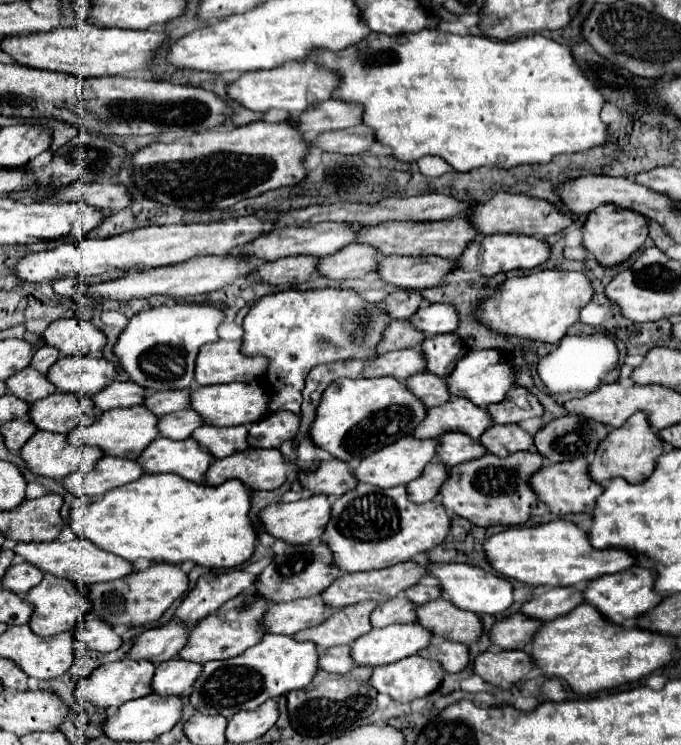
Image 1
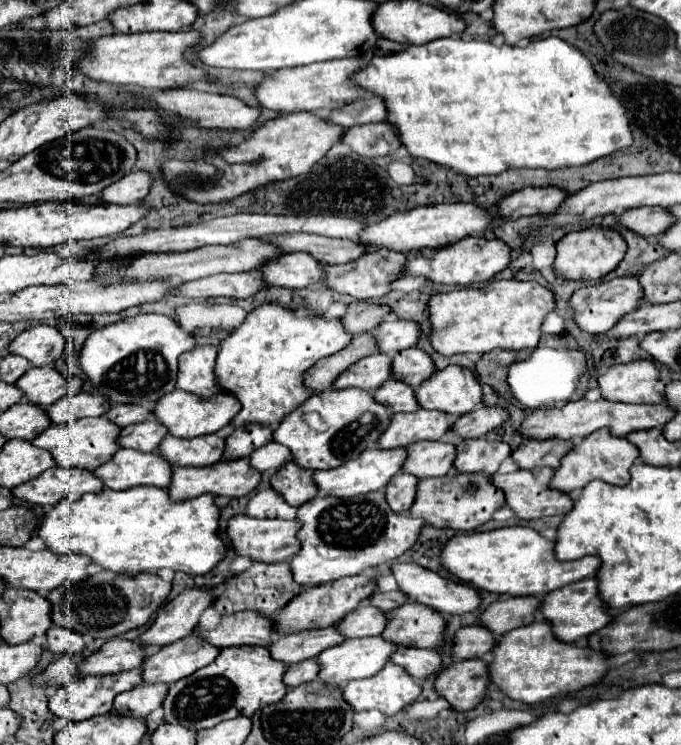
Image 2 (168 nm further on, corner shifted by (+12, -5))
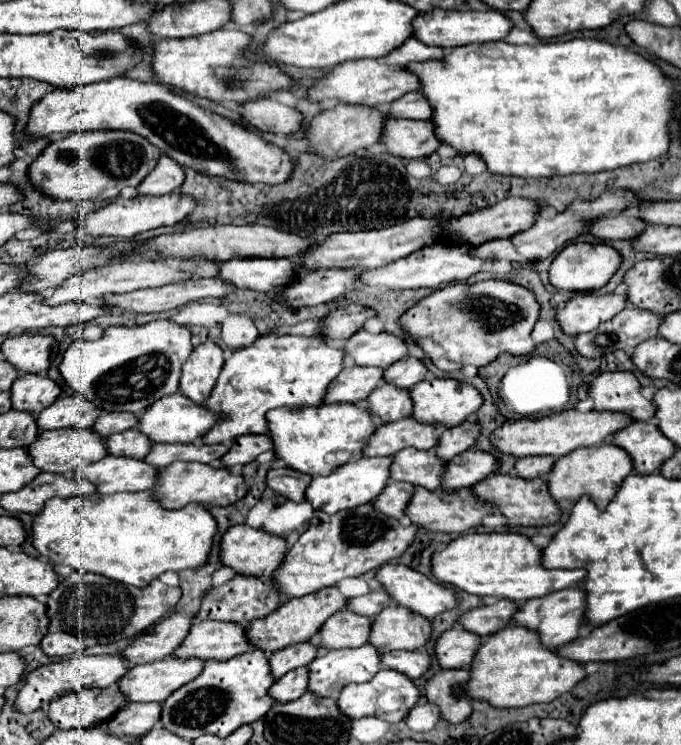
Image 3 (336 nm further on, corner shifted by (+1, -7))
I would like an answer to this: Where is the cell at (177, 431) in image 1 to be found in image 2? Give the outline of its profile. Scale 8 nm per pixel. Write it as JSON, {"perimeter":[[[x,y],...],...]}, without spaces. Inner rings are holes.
{"perimeter":[[[150,418],[148,422],[140,422],[140,424],[122,428],[118,442],[122,448],[154,452],[166,434],[168,434],[168,430],[156,418]]]}

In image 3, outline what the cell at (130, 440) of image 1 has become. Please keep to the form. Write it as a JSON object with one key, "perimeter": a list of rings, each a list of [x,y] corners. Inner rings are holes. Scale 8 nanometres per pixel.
{"perimeter":[[[81,428],[43,430],[43,432],[39,432],[37,440],[27,446],[27,452],[33,458],[33,464],[41,472],[55,472],[55,474],[69,474],[75,468],[83,468],[85,464],[93,464],[107,456],[105,438],[101,438],[99,434],[93,434],[89,430],[81,430]]]}

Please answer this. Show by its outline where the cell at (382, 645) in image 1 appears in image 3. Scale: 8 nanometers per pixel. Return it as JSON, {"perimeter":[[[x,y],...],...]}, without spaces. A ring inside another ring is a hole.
{"perimeter":[[[365,644],[365,646],[359,646],[359,648],[349,648],[349,650],[329,650],[327,654],[317,656],[309,664],[307,690],[313,692],[315,696],[337,698],[345,684],[351,684],[351,682],[359,684],[359,682],[371,680],[371,676],[375,676],[375,672],[379,670],[379,666],[381,666],[379,664],[379,652],[371,644]]]}

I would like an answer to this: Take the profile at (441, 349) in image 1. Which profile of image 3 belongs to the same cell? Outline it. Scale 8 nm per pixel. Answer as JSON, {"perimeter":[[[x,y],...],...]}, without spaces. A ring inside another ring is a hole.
{"perimeter":[[[403,358],[395,364],[391,364],[385,374],[383,374],[383,380],[387,384],[393,384],[397,388],[403,388],[403,390],[409,390],[413,388],[417,382],[425,380],[427,376],[427,368],[423,366],[421,360],[417,358]]]}

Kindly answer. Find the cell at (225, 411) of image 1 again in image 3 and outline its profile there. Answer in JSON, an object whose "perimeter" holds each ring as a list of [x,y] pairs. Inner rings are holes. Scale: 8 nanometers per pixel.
{"perimeter":[[[181,392],[171,394],[167,398],[157,400],[151,404],[141,416],[139,416],[139,430],[155,444],[173,444],[173,442],[195,442],[203,436],[215,422],[219,422],[219,416],[205,410],[203,406],[187,400]]]}

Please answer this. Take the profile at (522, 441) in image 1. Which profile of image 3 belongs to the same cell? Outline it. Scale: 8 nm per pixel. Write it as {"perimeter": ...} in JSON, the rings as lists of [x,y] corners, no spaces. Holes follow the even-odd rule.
{"perimeter":[[[471,448],[447,462],[445,466],[447,482],[443,482],[443,476],[441,476],[441,488],[445,492],[457,492],[461,488],[473,486],[475,482],[483,480],[487,474],[495,470],[497,470],[497,460],[491,454]]]}

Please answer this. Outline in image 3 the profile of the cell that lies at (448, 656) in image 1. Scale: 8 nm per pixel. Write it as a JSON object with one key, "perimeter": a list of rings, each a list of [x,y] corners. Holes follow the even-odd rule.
{"perimeter":[[[395,650],[395,652],[385,652],[381,656],[381,664],[385,668],[397,670],[405,674],[407,678],[419,678],[427,672],[431,664],[431,656],[427,652],[407,652],[407,650]]]}

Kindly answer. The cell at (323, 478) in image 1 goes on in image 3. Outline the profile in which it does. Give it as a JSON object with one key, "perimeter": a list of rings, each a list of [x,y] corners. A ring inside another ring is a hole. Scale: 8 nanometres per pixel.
{"perimeter":[[[287,466],[267,472],[267,486],[275,494],[279,494],[287,500],[293,500],[293,502],[303,502],[305,500],[305,490],[307,490],[309,482],[311,482],[309,474],[295,472]]]}

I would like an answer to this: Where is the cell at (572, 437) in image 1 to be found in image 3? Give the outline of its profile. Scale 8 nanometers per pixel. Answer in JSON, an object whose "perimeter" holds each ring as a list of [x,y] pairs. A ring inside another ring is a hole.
{"perimeter":[[[527,456],[517,460],[515,470],[517,470],[517,476],[525,480],[531,480],[531,478],[547,480],[553,462],[555,462],[553,456]]]}

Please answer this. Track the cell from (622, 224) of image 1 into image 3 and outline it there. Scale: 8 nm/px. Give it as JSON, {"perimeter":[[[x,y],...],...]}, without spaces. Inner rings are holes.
{"perimeter":[[[573,242],[567,244],[553,260],[549,268],[549,282],[559,288],[559,290],[569,290],[569,292],[591,292],[603,288],[609,278],[615,274],[615,270],[621,264],[621,256],[615,248],[607,244],[587,244],[587,242]]]}

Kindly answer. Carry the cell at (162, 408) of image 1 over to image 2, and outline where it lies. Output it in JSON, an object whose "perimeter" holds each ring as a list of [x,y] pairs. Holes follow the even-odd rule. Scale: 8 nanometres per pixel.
{"perimeter":[[[116,404],[110,408],[110,412],[106,414],[106,418],[110,418],[114,424],[118,424],[120,428],[136,424],[136,422],[144,422],[150,420],[154,416],[152,410],[138,406],[138,404]]]}

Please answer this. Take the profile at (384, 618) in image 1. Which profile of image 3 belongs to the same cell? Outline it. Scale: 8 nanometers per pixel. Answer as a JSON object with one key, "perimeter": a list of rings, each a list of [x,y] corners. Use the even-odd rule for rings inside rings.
{"perimeter":[[[335,612],[319,630],[319,648],[359,648],[369,640],[371,620],[365,616],[355,616],[353,612]]]}

